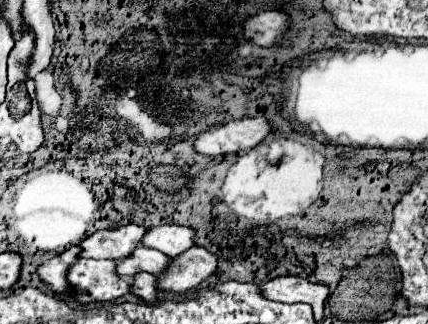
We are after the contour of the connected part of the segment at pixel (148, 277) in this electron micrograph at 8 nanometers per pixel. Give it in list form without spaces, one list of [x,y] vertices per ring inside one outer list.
[[[138,273],[134,277],[134,283],[132,283],[132,293],[142,297],[144,301],[148,303],[156,303],[158,301],[158,277],[152,275],[152,273]]]

